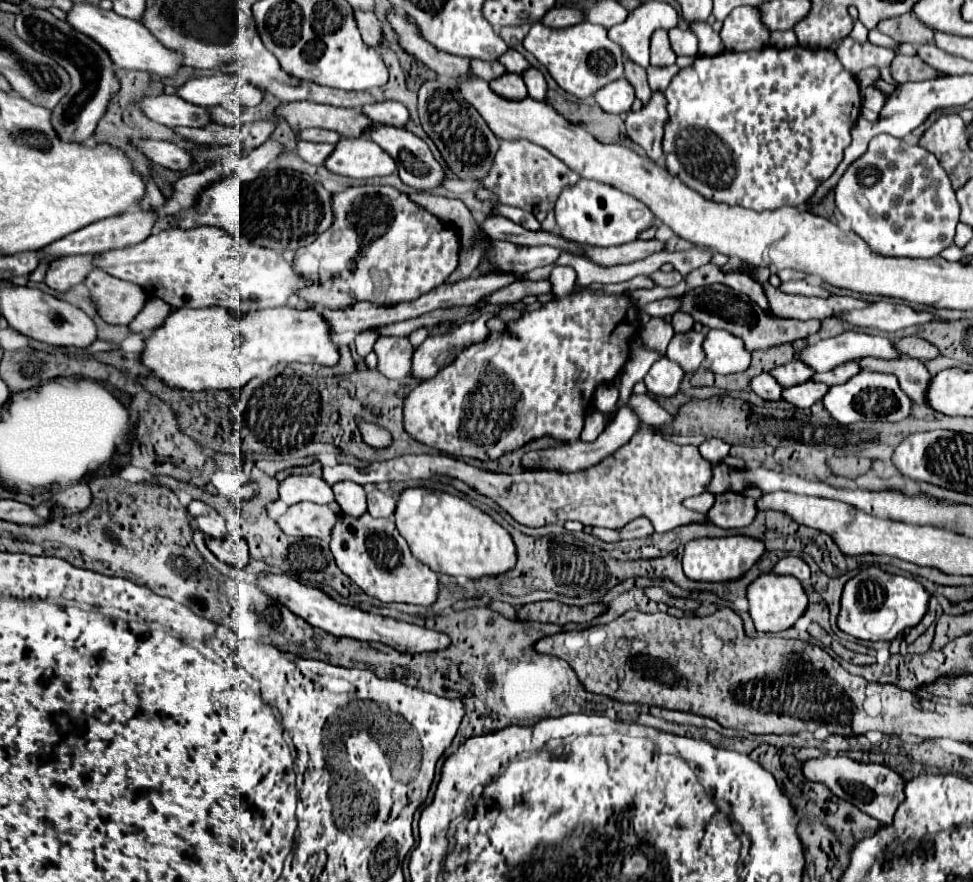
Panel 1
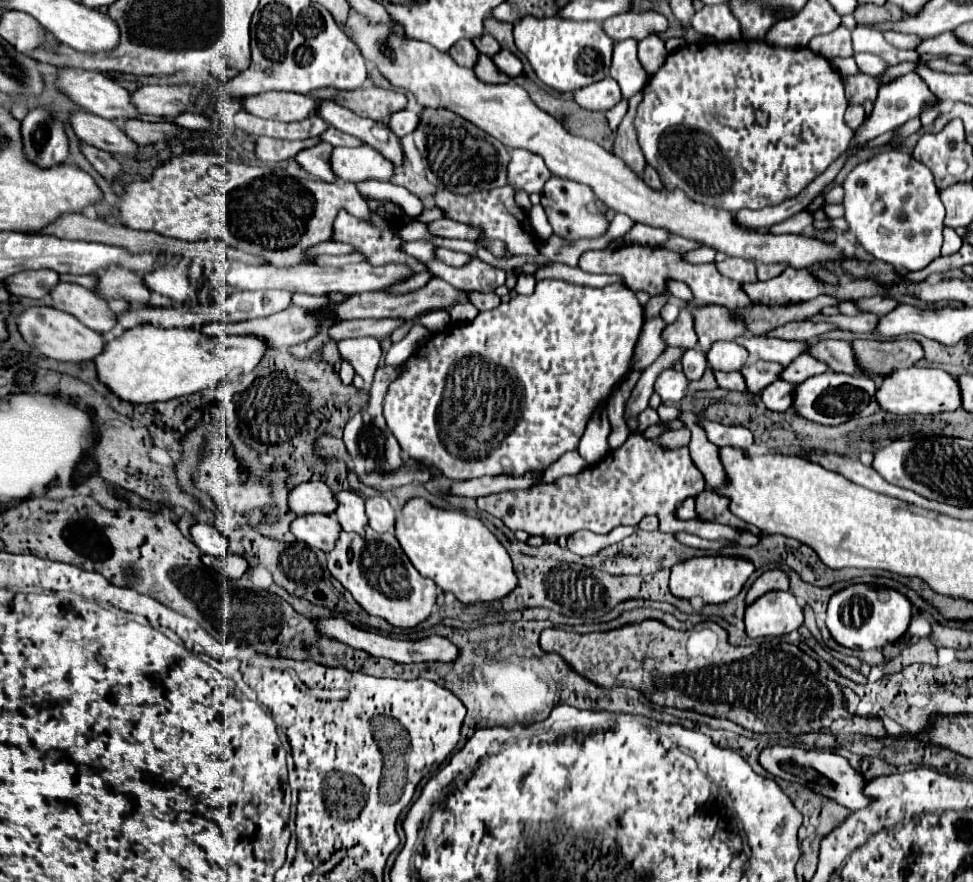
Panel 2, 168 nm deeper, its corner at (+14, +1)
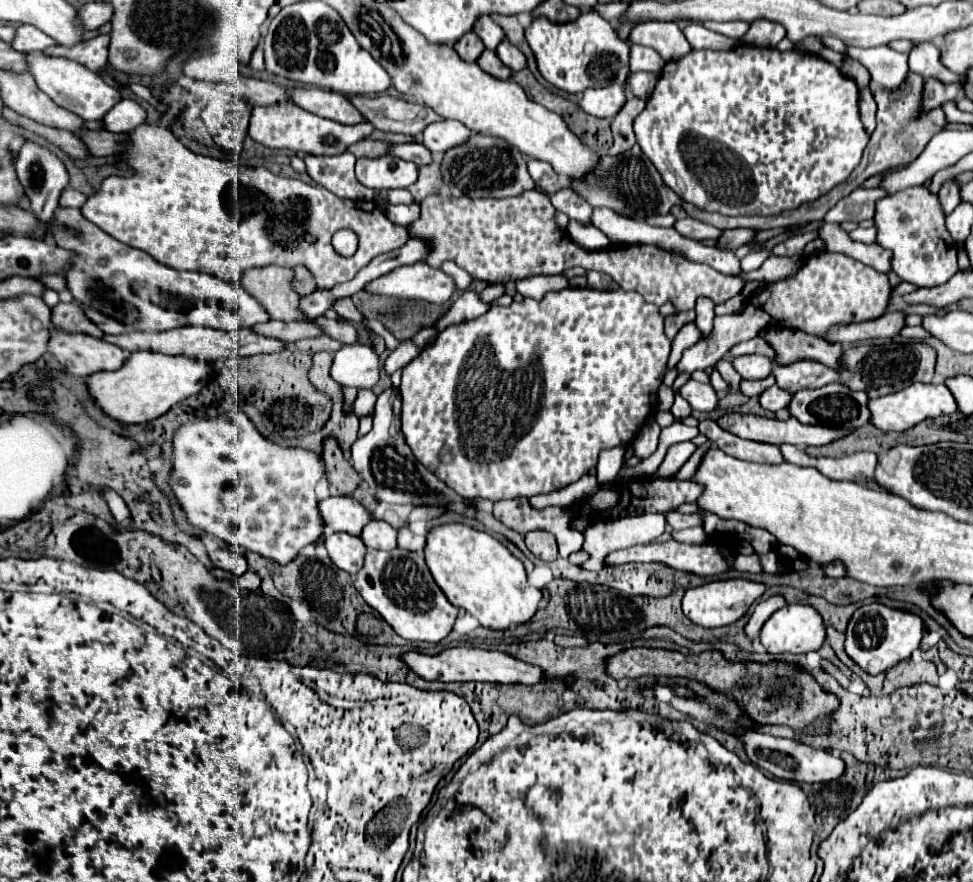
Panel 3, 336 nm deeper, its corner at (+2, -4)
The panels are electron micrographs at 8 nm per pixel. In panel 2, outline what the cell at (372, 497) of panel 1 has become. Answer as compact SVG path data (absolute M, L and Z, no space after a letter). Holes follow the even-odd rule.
M381 495L375 497L367 497L365 499L365 513L369 517L369 525L375 531L393 531L395 525L395 511L389 505L389 501Z

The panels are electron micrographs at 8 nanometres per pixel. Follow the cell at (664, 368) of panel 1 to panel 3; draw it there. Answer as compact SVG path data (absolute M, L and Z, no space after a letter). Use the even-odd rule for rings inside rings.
M689 380L681 388L681 396L693 406L693 410L699 410L699 412L711 412L719 404L719 396L713 390L713 386L701 384L701 382L695 382L695 380Z

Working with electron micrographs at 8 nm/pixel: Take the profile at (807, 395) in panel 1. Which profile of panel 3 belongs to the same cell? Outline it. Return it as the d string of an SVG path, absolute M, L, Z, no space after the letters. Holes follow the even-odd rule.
M771 386L769 390L765 390L765 394L761 394L761 406L771 412L787 408L789 400L791 400L791 394L787 390L781 390L779 386Z

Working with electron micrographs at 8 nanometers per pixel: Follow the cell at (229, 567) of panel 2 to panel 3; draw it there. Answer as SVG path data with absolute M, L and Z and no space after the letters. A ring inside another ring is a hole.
M247 572L245 576L241 576L241 578L237 580L237 584L239 584L243 590L257 590L257 588L261 586L261 578L259 578L257 574L253 574L253 572Z

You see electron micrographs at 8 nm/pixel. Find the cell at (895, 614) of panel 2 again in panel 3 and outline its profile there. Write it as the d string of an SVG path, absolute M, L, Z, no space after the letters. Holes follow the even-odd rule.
M867 604L855 610L849 626L847 626L847 640L845 652L849 658L867 674L881 674L899 664L901 660L909 658L913 650L919 648L923 636L923 622L919 616L903 610L893 610L883 604Z

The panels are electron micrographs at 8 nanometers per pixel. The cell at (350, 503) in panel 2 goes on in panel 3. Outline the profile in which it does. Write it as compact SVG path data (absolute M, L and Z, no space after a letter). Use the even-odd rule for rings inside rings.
M373 520L369 526L363 528L361 540L367 548L375 550L393 550L397 548L397 530L391 528L385 520Z

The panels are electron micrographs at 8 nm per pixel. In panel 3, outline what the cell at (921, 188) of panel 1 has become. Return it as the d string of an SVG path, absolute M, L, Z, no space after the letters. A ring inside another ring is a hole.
M913 186L879 200L875 224L879 228L877 242L893 252L893 272L903 282L911 282L919 288L939 286L957 274L957 244L945 228L939 198L925 186Z

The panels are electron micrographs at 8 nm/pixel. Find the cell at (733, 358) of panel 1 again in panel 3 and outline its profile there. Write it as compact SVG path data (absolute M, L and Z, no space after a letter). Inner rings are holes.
M739 356L733 360L733 366L745 380L763 380L771 374L773 362L765 356Z

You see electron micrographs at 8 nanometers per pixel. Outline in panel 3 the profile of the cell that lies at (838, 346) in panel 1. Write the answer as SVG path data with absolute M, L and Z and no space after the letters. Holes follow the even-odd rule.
M753 338L753 340L747 340L747 342L739 342L737 346L733 346L727 354L727 358L737 358L737 356L743 356L743 354L763 354L767 358L773 360L773 348L763 340L763 338Z

